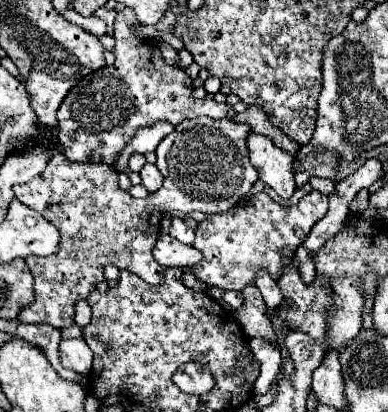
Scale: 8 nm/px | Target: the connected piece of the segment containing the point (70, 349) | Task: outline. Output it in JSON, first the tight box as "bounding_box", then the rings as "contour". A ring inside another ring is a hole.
{"bounding_box":[60,338,92,374],"contour":[[[82,338],[62,340],[60,342],[60,360],[66,368],[70,368],[78,374],[88,374],[92,368],[92,352]]]}

